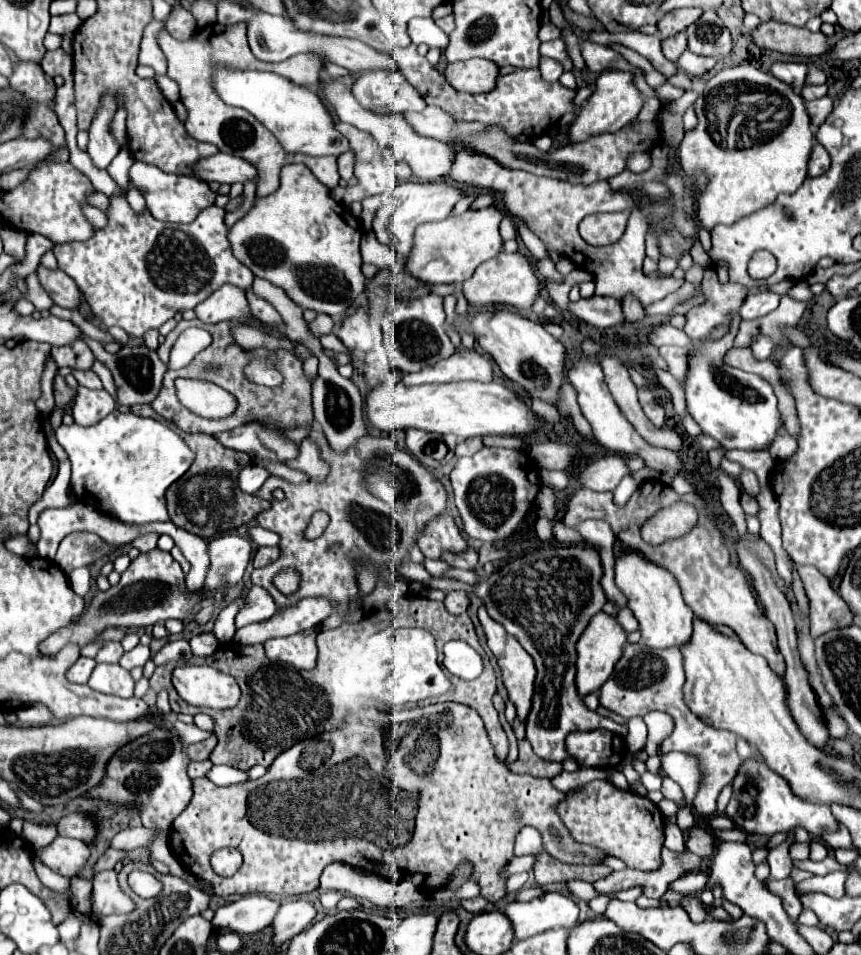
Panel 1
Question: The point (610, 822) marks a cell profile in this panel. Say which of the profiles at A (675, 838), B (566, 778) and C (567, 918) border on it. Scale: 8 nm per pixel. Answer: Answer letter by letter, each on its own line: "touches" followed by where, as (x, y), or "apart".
A: touches (663, 831)
B: touches (587, 782)
C: apart

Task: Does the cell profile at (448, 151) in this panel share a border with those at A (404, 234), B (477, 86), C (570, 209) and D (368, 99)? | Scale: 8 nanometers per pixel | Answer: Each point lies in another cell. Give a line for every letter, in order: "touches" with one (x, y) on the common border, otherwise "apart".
A: touches (429, 181)
B: apart
C: touches (453, 163)
D: touches (368, 108)

